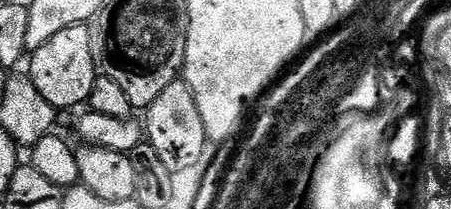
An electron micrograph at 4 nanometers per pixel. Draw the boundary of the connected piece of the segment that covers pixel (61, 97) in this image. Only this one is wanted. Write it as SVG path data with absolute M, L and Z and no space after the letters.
M86 26L61 29L61 33L49 37L49 41L38 47L30 58L29 76L38 92L49 101L49 105L62 109L62 107L75 107L78 103L81 105L87 103L97 78L97 68L93 61L91 33Z

